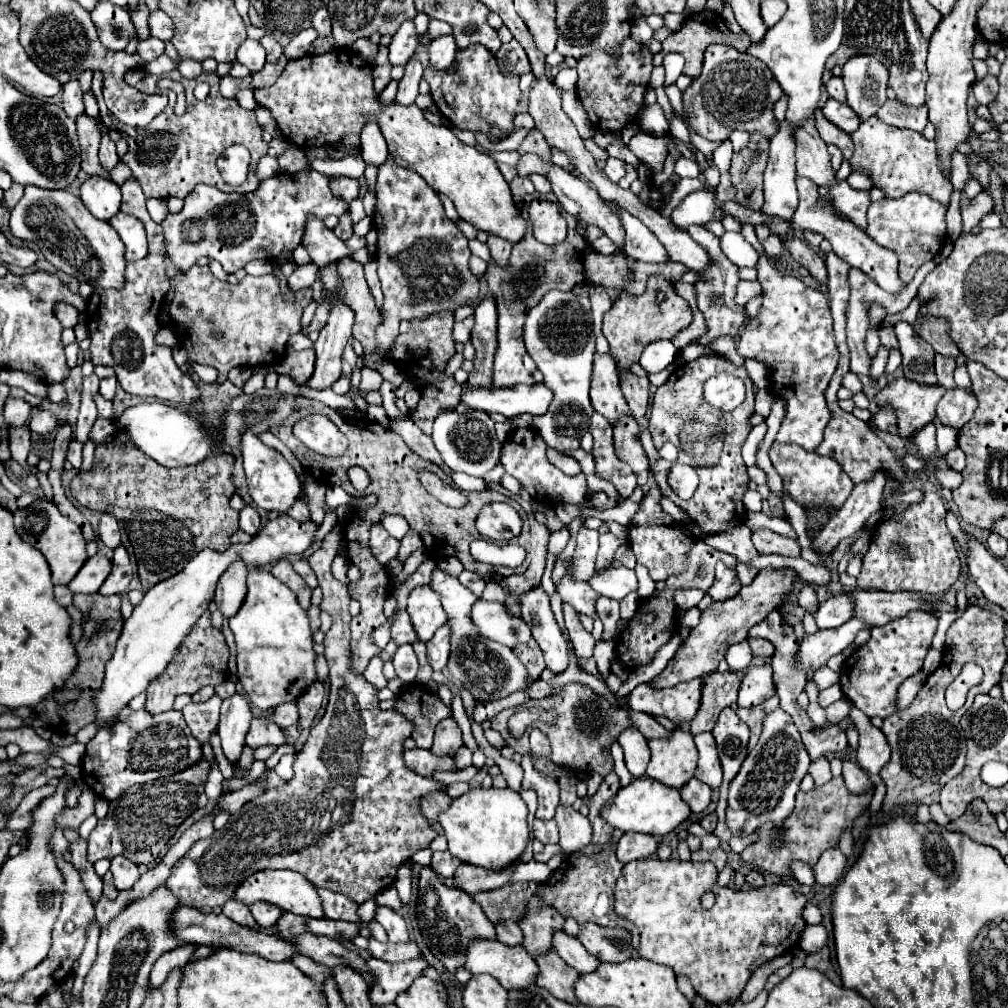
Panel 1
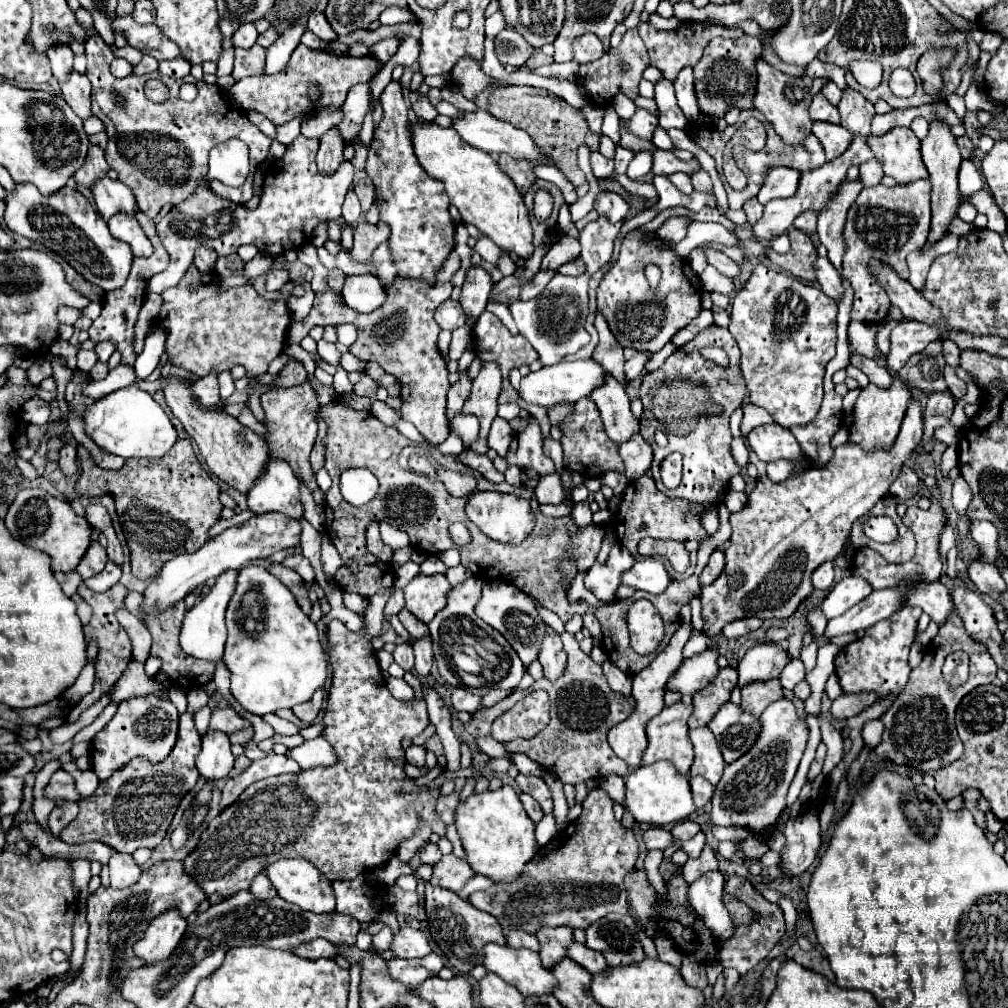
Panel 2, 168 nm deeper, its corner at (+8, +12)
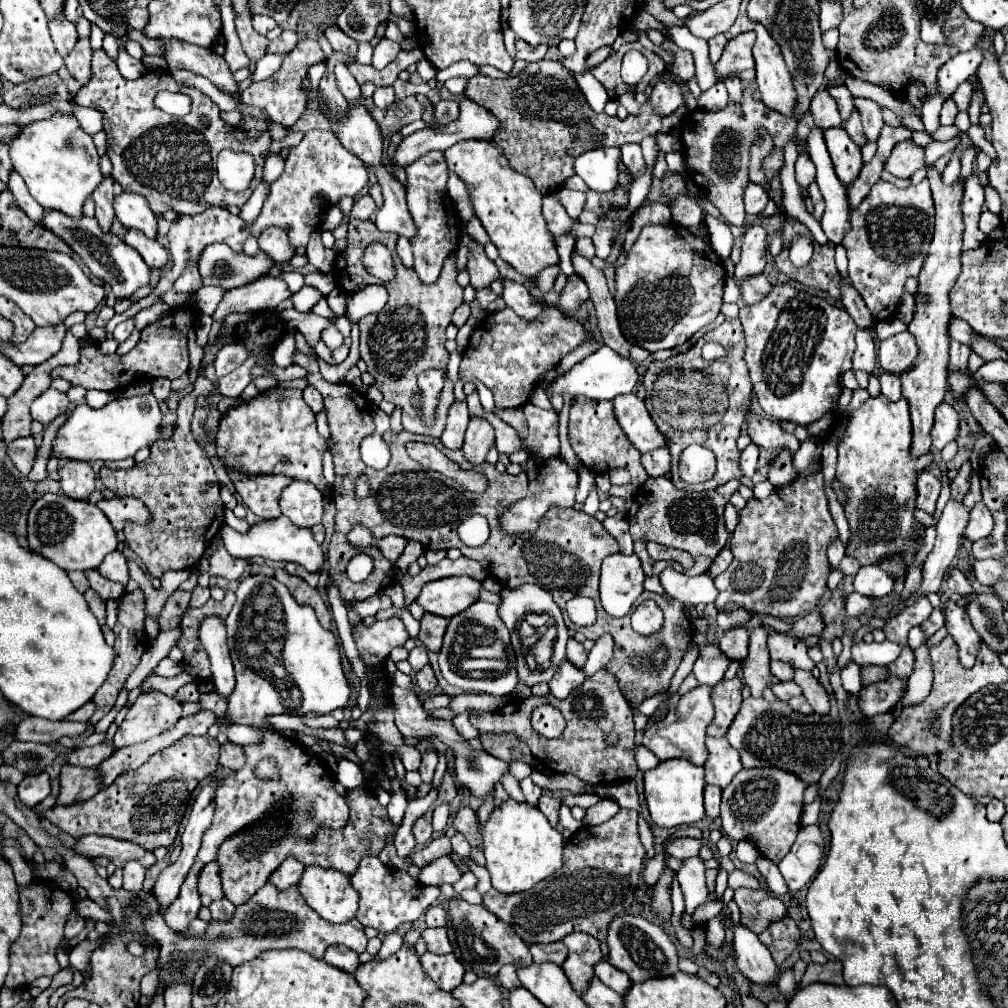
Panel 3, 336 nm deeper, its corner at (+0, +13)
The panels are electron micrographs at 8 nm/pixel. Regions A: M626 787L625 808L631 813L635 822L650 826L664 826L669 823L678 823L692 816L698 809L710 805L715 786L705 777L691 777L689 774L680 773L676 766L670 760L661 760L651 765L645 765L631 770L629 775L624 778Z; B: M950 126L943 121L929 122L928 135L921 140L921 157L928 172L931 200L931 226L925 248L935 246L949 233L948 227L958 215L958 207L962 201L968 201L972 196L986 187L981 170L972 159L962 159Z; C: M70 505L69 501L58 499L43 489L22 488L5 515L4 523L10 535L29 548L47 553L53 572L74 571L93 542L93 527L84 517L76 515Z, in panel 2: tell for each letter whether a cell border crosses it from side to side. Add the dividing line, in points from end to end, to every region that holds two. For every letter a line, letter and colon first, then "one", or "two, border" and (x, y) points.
A: two, border (690, 776), (688, 781), (692, 801), (698, 808)
B: two, border (963, 160), (957, 172), (958, 192), (962, 200)
C: one

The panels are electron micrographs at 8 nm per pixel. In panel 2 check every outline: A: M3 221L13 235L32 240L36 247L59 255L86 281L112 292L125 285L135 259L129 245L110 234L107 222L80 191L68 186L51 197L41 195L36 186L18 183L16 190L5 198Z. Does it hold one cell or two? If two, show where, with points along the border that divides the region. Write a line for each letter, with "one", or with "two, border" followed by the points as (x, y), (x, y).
A: one

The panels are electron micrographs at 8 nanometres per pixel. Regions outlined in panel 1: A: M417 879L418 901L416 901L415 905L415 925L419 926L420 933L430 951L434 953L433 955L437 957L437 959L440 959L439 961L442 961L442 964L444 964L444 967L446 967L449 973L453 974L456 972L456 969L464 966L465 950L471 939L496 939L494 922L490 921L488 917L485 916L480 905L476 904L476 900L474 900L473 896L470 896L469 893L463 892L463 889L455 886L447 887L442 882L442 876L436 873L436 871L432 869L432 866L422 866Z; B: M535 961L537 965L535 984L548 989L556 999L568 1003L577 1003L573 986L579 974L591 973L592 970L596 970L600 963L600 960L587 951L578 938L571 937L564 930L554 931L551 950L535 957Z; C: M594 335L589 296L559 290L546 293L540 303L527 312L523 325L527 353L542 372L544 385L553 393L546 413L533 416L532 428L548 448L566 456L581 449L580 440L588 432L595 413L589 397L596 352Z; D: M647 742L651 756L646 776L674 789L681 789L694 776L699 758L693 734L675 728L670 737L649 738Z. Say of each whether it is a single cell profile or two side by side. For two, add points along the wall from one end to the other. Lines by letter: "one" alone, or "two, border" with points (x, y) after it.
A: one
B: two, border (551, 950), (565, 961), (578, 974)
C: one
D: one

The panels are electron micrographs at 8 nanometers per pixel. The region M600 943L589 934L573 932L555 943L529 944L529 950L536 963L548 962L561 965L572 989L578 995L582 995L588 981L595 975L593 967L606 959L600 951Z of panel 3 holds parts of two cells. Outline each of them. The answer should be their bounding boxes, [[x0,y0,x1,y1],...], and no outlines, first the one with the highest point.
[[561,932,606,995],[529,941,567,965]]

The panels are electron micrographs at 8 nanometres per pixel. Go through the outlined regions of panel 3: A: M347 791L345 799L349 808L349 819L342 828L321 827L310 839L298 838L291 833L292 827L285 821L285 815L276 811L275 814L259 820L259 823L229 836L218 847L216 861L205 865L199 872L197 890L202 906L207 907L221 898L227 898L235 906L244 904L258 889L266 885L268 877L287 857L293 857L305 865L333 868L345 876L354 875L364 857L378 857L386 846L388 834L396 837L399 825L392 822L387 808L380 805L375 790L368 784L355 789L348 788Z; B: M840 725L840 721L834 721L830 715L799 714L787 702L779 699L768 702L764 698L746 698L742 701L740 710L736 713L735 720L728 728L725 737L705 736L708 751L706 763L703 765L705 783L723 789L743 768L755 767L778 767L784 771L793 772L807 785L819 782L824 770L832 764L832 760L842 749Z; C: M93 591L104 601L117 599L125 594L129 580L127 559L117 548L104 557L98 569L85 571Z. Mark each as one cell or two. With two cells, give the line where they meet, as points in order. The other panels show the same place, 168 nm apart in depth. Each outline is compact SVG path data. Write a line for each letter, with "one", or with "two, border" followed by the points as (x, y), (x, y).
A: two, border (216, 860), (220, 885), (225, 897)
B: two, border (725, 737), (737, 751), (743, 767)
C: two, border (98, 569), (97, 571), (101, 575), (125, 586)

